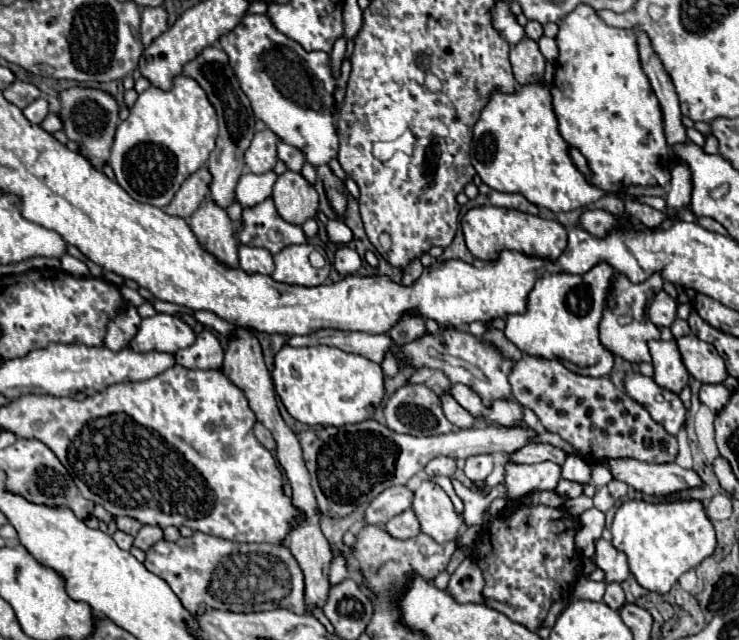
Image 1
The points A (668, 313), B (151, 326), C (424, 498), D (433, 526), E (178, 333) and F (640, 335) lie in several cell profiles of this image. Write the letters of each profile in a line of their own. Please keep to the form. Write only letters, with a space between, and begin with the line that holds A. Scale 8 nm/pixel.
A
B E
C D
F

